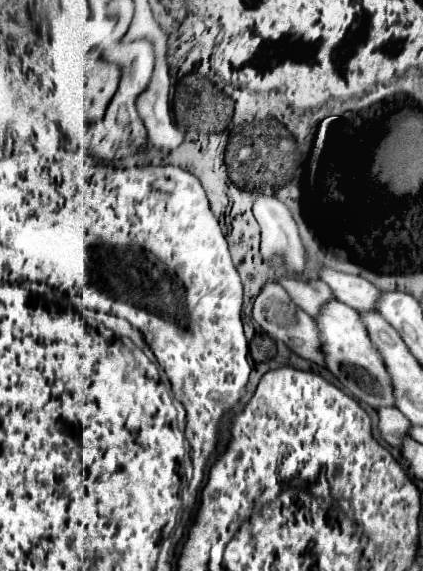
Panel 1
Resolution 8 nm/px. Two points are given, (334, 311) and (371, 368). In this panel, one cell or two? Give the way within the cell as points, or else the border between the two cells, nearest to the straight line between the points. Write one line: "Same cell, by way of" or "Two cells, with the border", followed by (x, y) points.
Same cell, by way of (351, 338)

